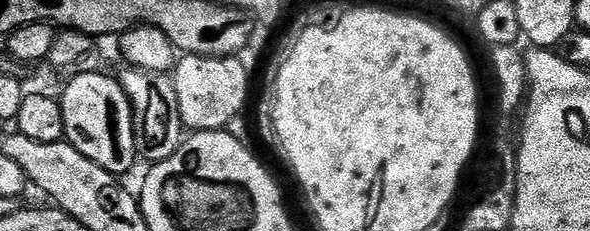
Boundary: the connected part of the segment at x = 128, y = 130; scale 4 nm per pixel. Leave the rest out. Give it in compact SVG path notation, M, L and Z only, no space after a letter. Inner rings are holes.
M81 71L70 76L73 78L66 83L65 90L59 93L59 100L63 107L65 140L70 145L74 145L80 153L87 155L87 159L91 159L91 163L103 167L103 171L114 175L122 175L121 173L127 172L133 164L138 164L139 161L137 144L135 143L135 127L133 126L133 108L129 102L129 97L125 93L125 88L122 87L116 76L108 77L105 73L85 72L89 71Z

